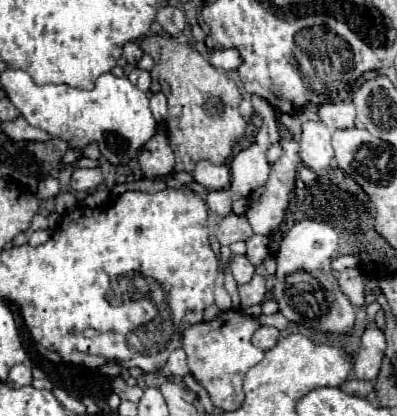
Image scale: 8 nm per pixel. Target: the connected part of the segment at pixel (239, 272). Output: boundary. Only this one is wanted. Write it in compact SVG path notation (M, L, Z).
M233 256L231 274L237 280L237 284L245 284L245 282L249 282L253 278L255 266L247 260L247 256Z

